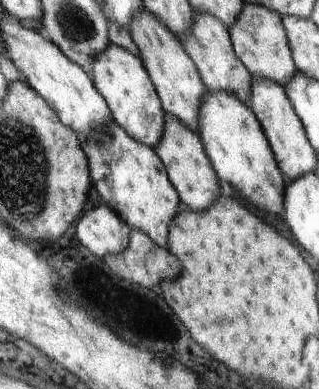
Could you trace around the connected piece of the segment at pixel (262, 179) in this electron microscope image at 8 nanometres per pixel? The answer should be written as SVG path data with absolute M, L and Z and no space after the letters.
M206 87L202 109L200 109L198 134L202 138L205 152L210 156L210 161L222 181L229 183L252 205L266 209L274 215L284 213L286 177L265 136L264 127L249 104L235 95L210 92L209 87Z

